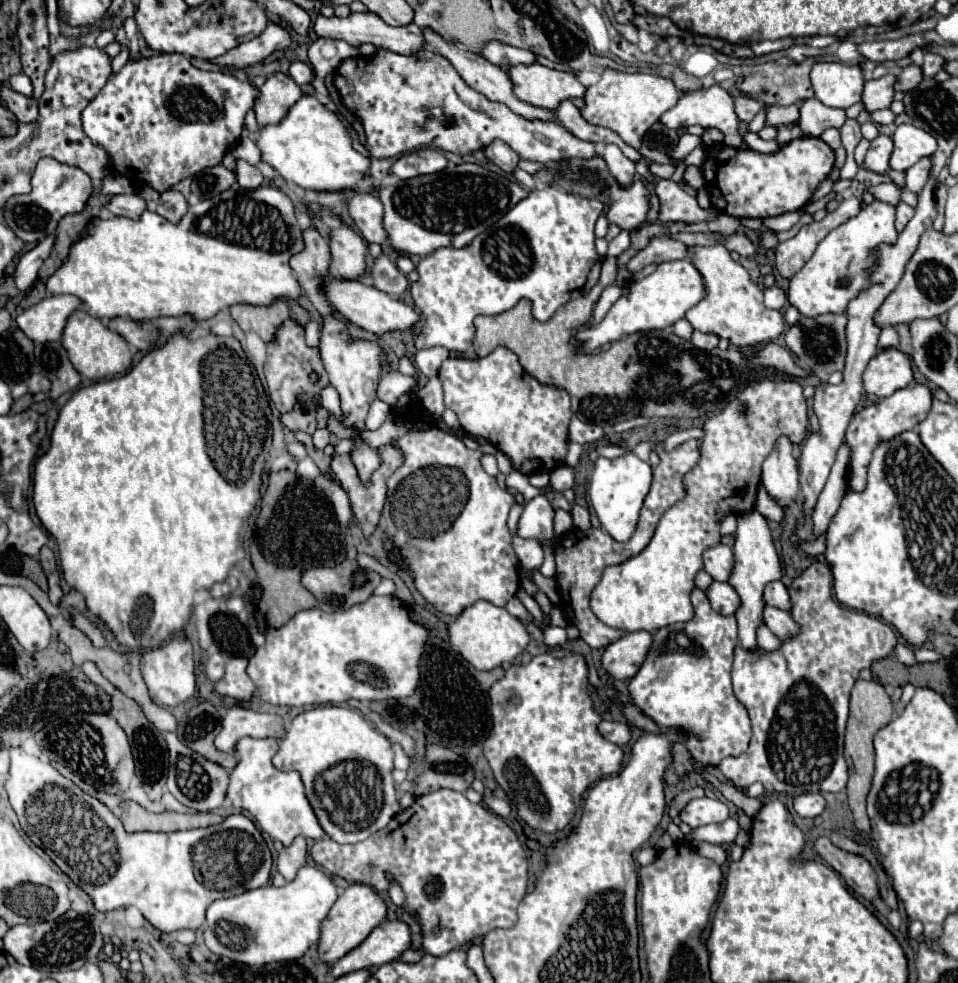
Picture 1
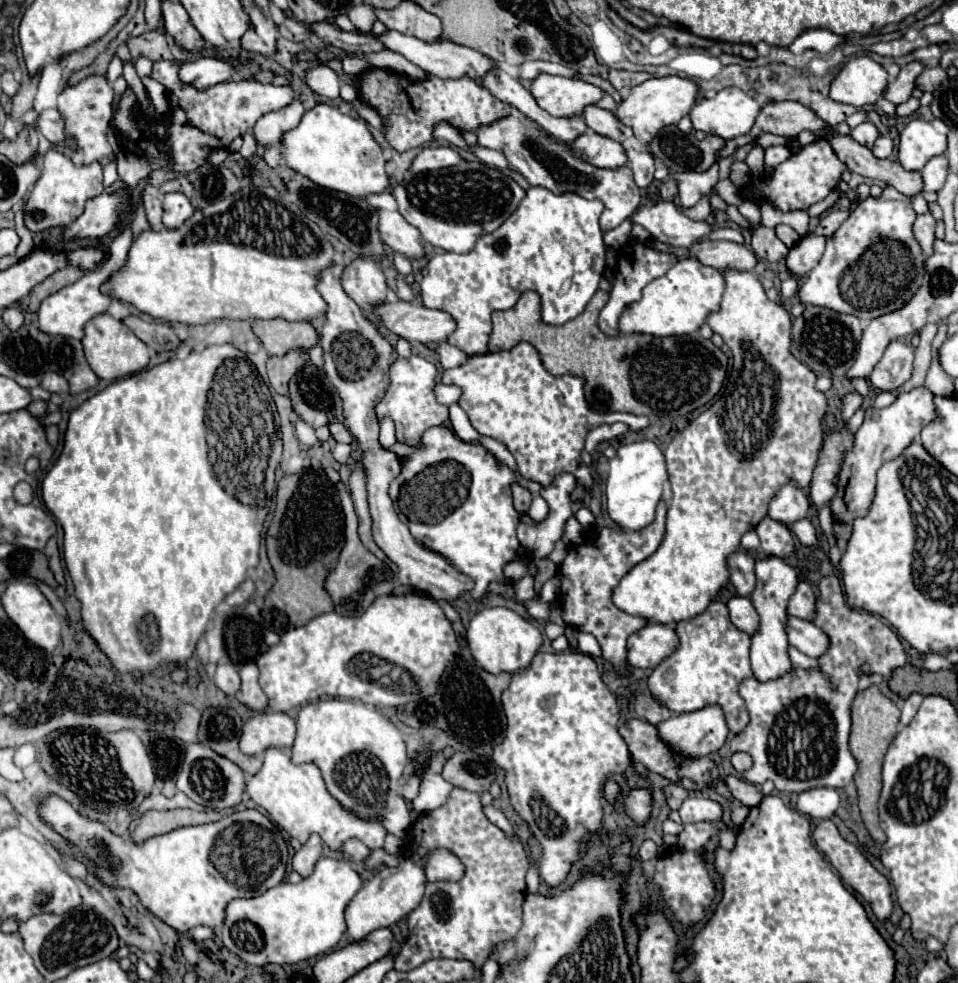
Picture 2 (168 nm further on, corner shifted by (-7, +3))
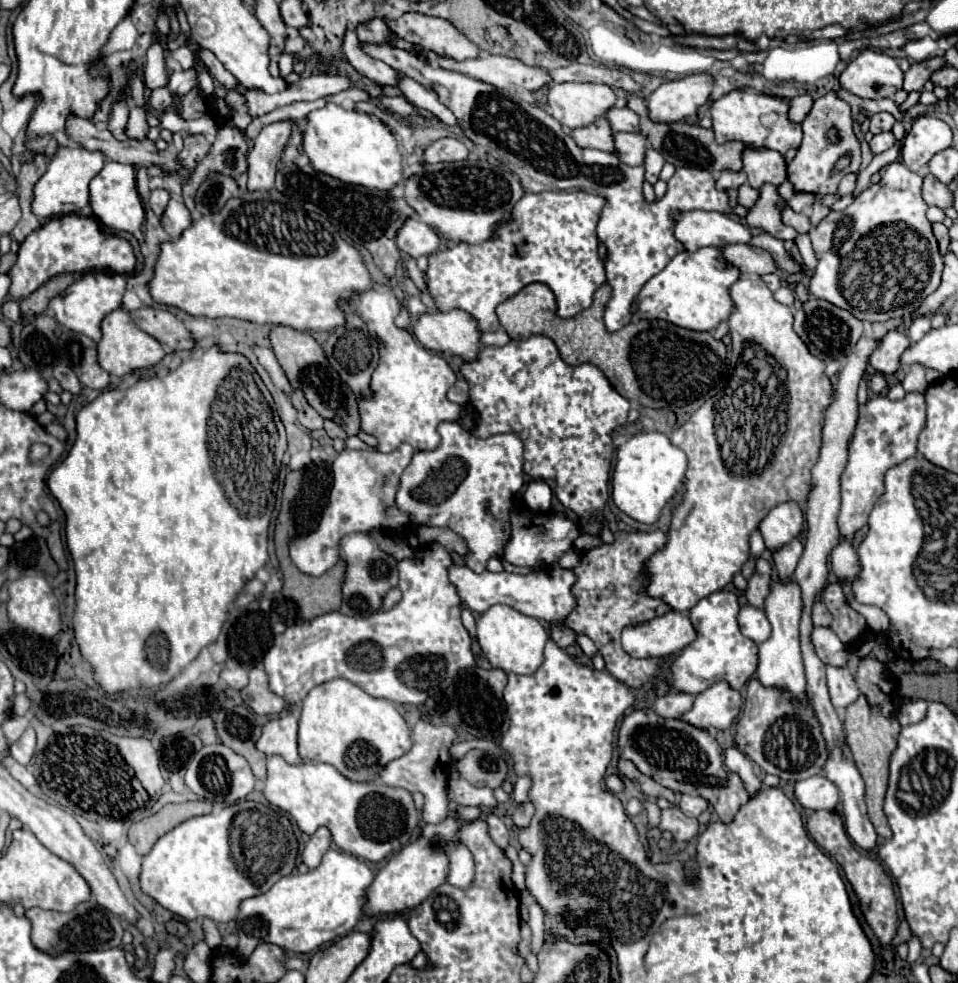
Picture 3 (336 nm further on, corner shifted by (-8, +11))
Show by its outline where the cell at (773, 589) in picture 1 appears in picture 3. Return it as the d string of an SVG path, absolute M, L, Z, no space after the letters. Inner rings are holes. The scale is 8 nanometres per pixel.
M817 599L813 605L815 627L829 627L829 621L833 621L833 617L829 617L829 609L825 609L825 603L821 599Z

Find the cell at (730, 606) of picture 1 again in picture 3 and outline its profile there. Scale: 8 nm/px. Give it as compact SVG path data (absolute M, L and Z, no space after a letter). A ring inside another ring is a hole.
M751 605L741 607L741 611L739 611L739 627L741 627L741 633L745 637L749 637L751 641L755 641L755 643L765 641L769 637L769 633L771 633L769 619L765 617L765 611L755 609Z

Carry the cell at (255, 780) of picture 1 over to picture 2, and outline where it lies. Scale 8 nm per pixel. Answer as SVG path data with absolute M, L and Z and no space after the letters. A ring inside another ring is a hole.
M268 747L264 751L262 769L246 781L246 793L256 805L268 811L272 821L276 821L290 837L298 839L300 843L306 843L312 833L318 833L322 841L334 851L338 851L340 845L352 837L360 839L370 849L384 847L386 829L378 821L362 821L342 809L342 805L326 791L320 769L314 763L294 765L288 753L278 747Z

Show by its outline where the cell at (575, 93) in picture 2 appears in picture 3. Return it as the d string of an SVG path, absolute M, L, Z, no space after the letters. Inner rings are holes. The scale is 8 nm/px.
M555 83L549 87L549 113L569 131L589 127L615 107L617 95L607 85Z

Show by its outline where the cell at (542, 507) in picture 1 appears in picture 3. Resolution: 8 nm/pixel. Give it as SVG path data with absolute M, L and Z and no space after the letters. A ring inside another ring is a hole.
M531 481L527 485L527 491L523 493L523 501L527 503L527 507L531 511L537 511L537 513L549 511L551 509L551 499L553 499L551 487L545 481Z

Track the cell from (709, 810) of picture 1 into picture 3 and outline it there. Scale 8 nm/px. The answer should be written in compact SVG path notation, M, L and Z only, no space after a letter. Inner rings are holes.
M683 795L681 801L679 801L679 809L681 809L687 817L699 817L707 807L709 807L709 803L707 803L703 797Z

